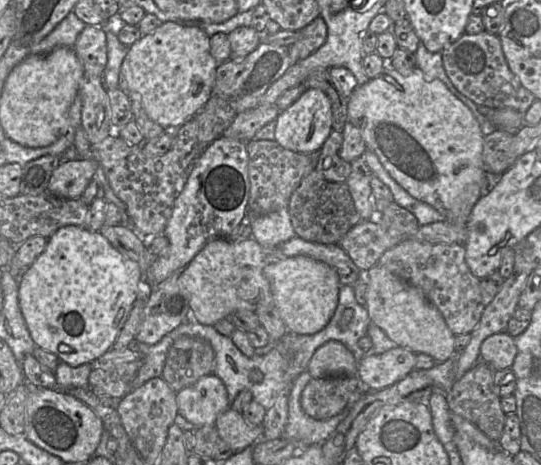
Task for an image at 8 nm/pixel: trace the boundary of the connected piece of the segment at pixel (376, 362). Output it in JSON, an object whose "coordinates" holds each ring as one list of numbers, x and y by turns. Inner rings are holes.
{"coordinates":[[396,347,380,355,364,356,358,363,358,378,368,391,380,391,412,373,416,362,416,353]]}

